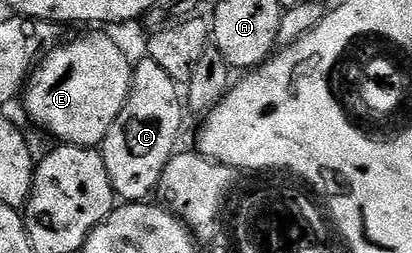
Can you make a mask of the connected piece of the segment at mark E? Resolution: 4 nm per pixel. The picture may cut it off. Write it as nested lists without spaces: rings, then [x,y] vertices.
[[[85,34],[54,45],[33,67],[23,91],[29,118],[58,143],[100,147],[115,116],[123,112],[133,79],[133,66],[121,46],[105,34]]]

